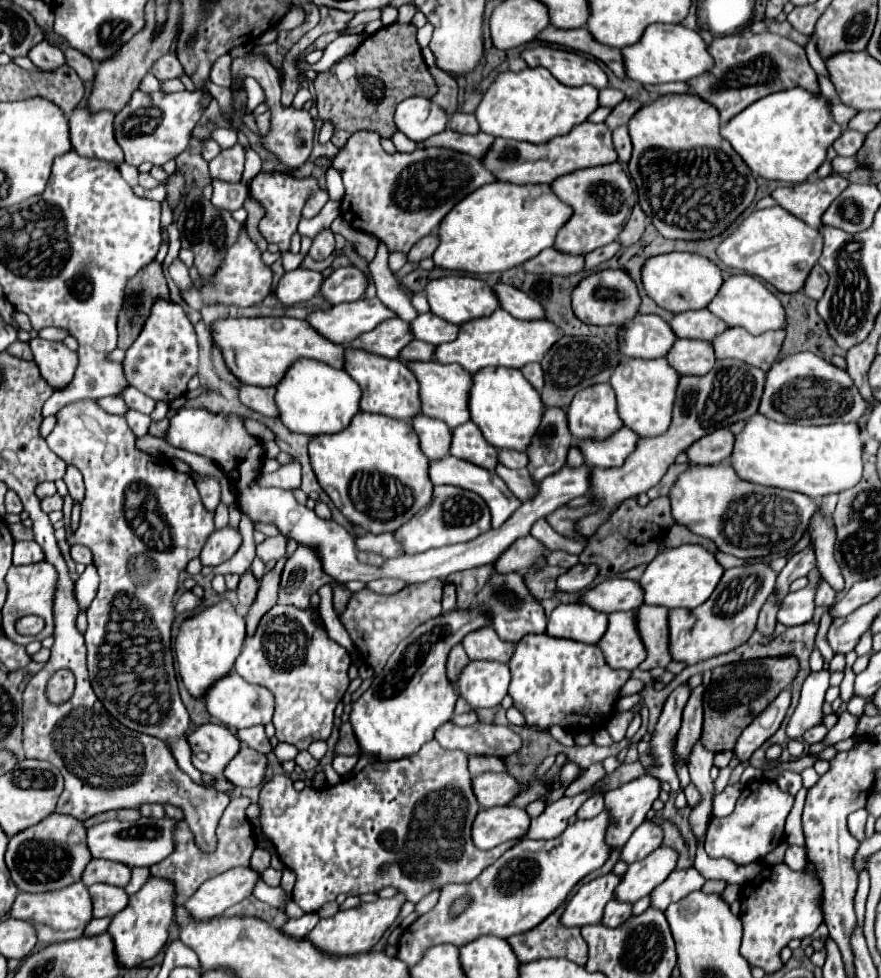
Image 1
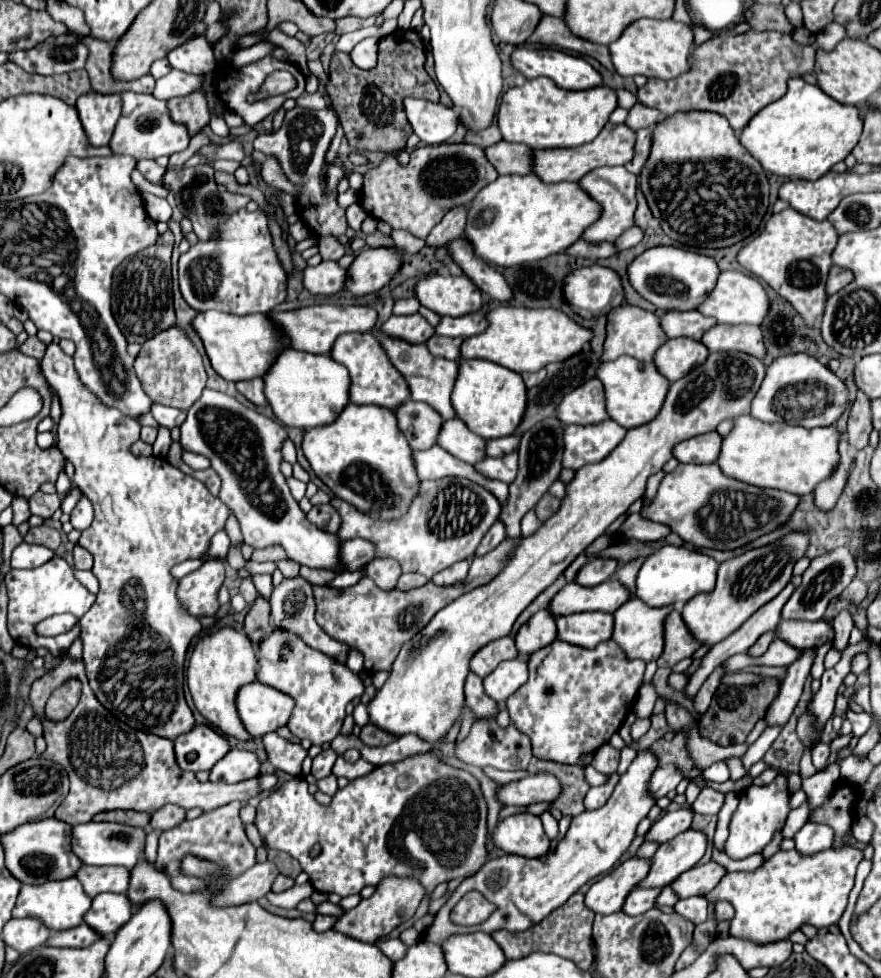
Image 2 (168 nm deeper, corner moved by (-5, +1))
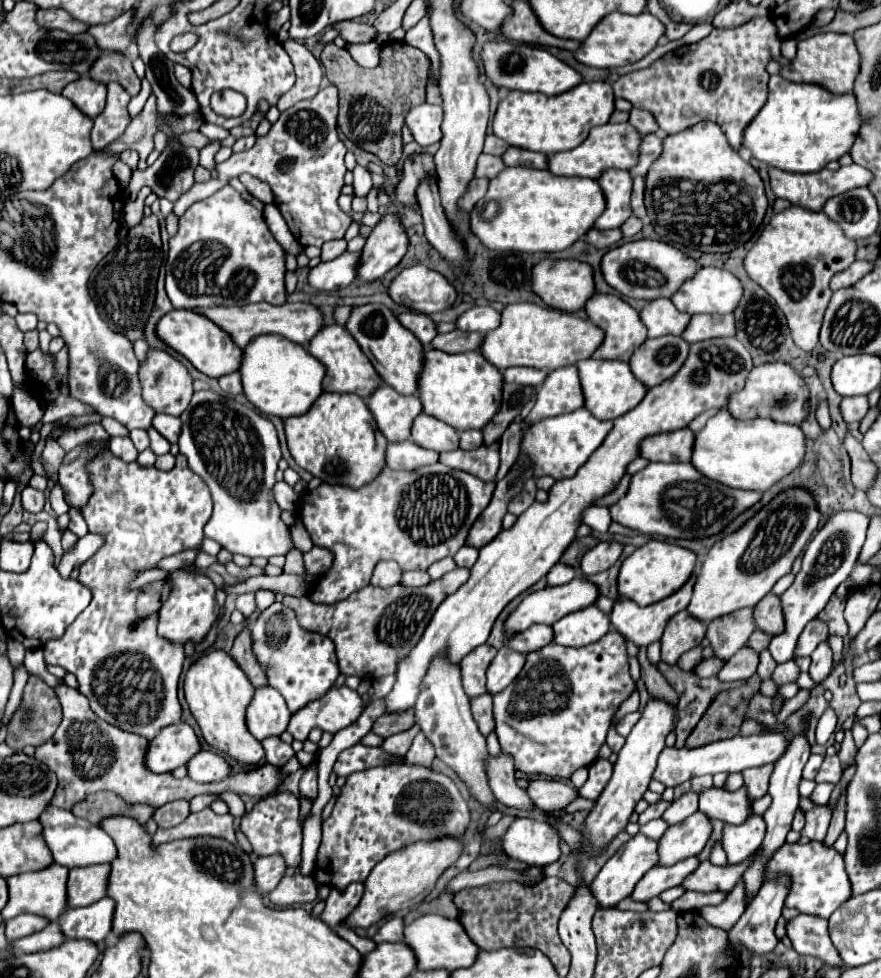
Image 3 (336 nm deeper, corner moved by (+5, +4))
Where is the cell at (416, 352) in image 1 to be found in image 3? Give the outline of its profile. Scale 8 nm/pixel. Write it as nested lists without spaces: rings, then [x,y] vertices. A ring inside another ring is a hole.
[[[450,331],[444,335],[436,335],[430,343],[432,349],[440,349],[444,353],[464,353],[464,351],[474,351],[476,345],[480,345],[482,333],[464,333],[464,331]]]

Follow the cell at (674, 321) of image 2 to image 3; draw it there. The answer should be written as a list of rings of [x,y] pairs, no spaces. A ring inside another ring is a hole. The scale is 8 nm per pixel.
[[[654,299],[650,301],[640,319],[648,327],[648,337],[662,337],[662,335],[682,335],[690,323],[690,315],[678,311],[670,299]]]

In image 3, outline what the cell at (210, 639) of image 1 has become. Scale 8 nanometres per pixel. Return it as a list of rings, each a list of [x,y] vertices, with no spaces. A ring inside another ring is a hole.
[[[212,649],[210,653],[196,659],[184,675],[184,695],[186,703],[200,725],[202,737],[208,745],[220,749],[222,753],[238,759],[244,765],[256,765],[264,757],[264,749],[258,739],[248,733],[244,721],[244,709],[252,699],[254,685],[248,681],[246,673],[224,649]]]

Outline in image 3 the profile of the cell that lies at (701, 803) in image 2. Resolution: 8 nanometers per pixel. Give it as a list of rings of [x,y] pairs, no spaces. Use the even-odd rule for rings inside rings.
[[[708,787],[700,793],[700,813],[710,819],[722,819],[732,825],[740,825],[750,815],[750,805],[746,801],[746,787],[730,793],[722,787]]]

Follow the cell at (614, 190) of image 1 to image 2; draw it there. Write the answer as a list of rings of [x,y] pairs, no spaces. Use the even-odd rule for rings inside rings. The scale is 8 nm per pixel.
[[[612,166],[612,168],[598,168],[590,174],[586,174],[580,180],[580,186],[604,206],[604,212],[596,224],[592,224],[584,232],[584,240],[590,242],[614,242],[626,228],[634,224],[634,210],[636,210],[636,176],[630,174],[624,166]]]

